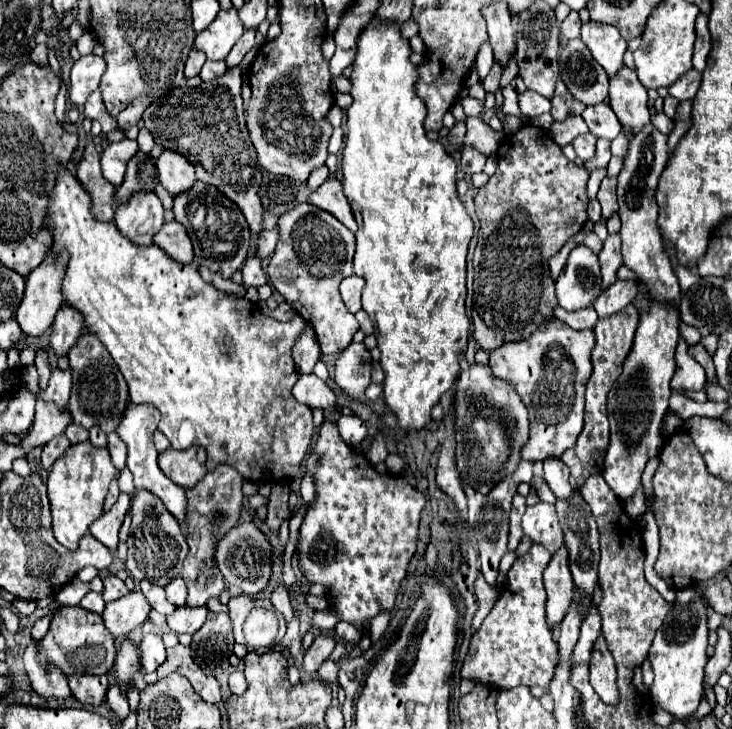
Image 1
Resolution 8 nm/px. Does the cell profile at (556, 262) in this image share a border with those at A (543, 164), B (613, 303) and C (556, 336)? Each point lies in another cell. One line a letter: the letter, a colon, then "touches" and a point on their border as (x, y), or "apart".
A: touches (559, 251)
B: apart
C: apart

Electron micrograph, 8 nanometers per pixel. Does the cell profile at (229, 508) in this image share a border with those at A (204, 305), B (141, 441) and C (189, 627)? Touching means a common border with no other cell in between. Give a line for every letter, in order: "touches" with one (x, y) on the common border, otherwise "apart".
A: touches (228, 466)
B: touches (185, 507)
C: touches (194, 606)

